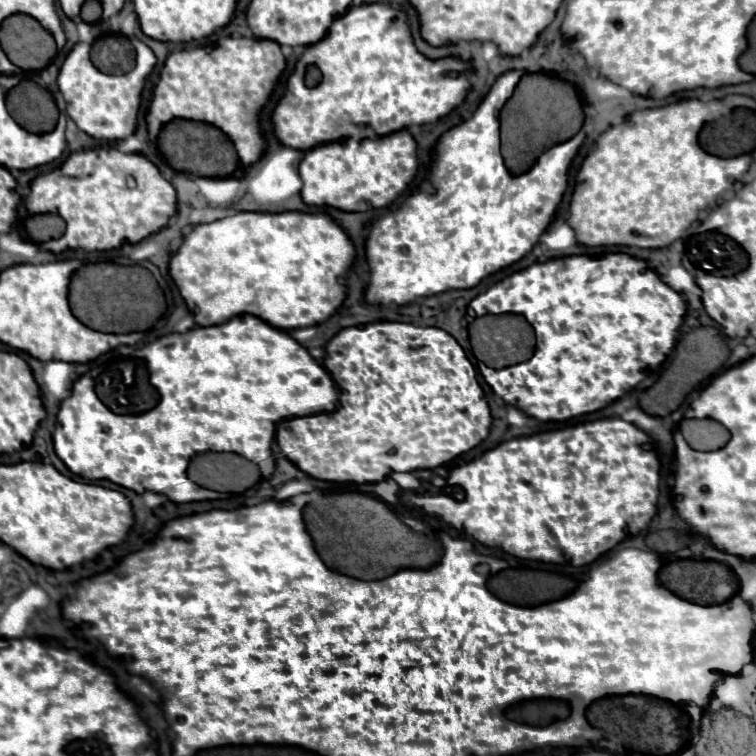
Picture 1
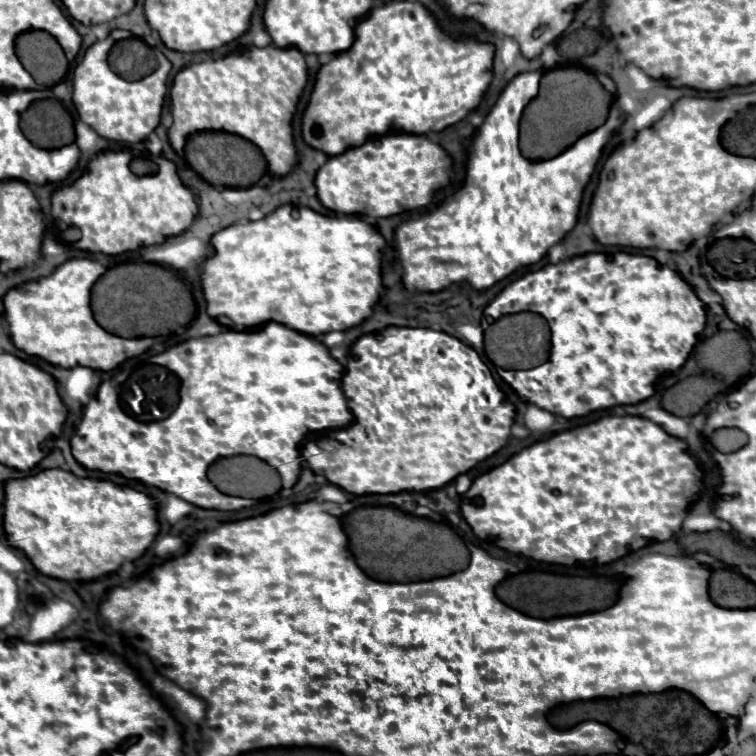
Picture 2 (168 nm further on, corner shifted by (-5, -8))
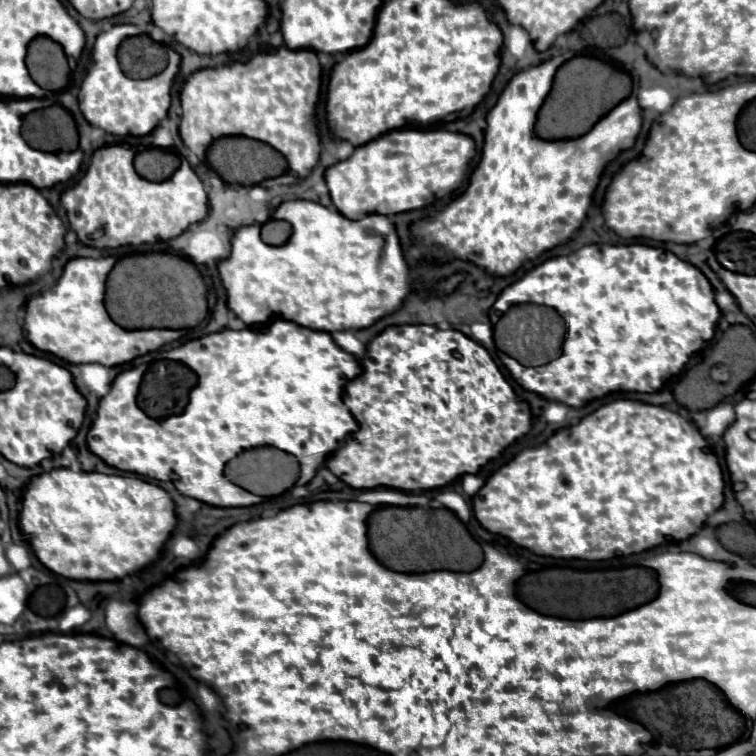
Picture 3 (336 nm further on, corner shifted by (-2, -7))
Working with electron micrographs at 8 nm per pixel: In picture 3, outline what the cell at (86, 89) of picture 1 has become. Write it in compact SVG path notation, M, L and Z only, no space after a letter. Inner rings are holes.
M121 24L97 36L97 42L93 48L93 64L87 70L87 76L83 78L83 84L79 90L79 106L81 106L81 112L85 108L83 116L91 126L97 126L117 136L145 136L167 116L167 110L171 106L171 86L179 72L181 56L175 50L168 48L167 70L147 80L127 78L117 60L117 48L125 38L125 32L141 32L141 30L139 26L133 26L133 24Z

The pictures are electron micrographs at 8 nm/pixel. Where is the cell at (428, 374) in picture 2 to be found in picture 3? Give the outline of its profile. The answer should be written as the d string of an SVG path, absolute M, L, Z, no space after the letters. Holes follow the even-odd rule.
M407 324L407 326L389 326L385 328L377 338L373 338L367 346L367 354L361 360L363 372L353 378L345 386L344 402L347 404L348 410L353 414L361 430L357 434L357 438L347 440L339 450L335 450L335 454L329 456L329 460L325 462L325 466L337 476L341 478L345 484L359 488L359 490L371 490L377 486L387 486L387 488L395 488L395 490L405 490L405 492L419 492L419 490L435 490L435 488L445 488L447 484L451 484L453 480L457 480L463 474L477 474L481 466L485 466L489 460L497 458L509 444L513 444L517 438L525 436L531 430L531 408L527 402L519 402L515 390L511 388L511 384L507 382L507 378L501 374L499 366L495 364L495 360L491 358L491 354L475 340L471 340L469 336L465 336L459 330L441 330L437 326L425 326L425 324Z

